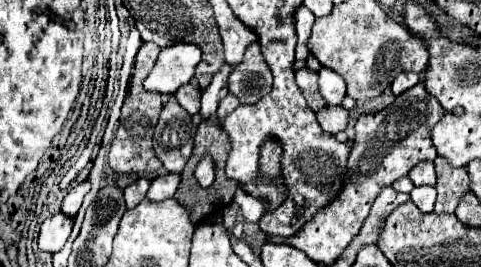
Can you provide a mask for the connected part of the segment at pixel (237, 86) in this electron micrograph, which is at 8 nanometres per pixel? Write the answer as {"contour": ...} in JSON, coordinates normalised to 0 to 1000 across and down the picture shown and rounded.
{"contour":[[[534,161],[514,176],[501,243],[484,258],[476,288],[476,341],[514,393],[534,386],[563,341],[563,258],[551,243]]]}

